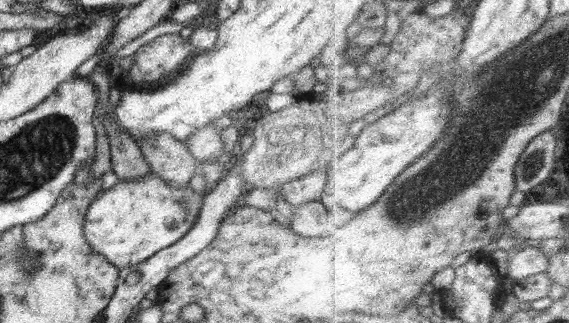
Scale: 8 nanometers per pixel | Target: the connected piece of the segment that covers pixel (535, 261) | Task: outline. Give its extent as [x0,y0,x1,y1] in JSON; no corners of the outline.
[508,246,551,280]

